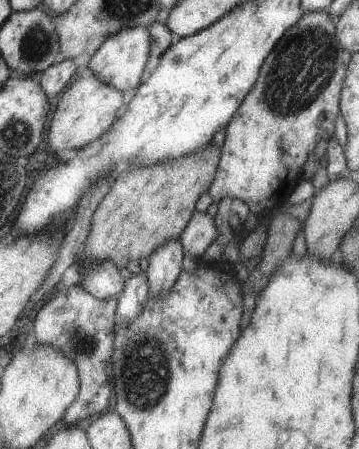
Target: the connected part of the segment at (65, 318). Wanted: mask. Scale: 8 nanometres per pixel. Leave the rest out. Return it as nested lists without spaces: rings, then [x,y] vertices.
[[[79,284],[66,288],[65,293],[54,294],[38,309],[33,321],[36,344],[53,345],[77,367],[79,390],[74,401],[66,407],[63,420],[66,426],[85,424],[103,413],[112,393],[112,379],[106,373],[113,346],[113,327],[117,301],[114,298],[96,299]]]

